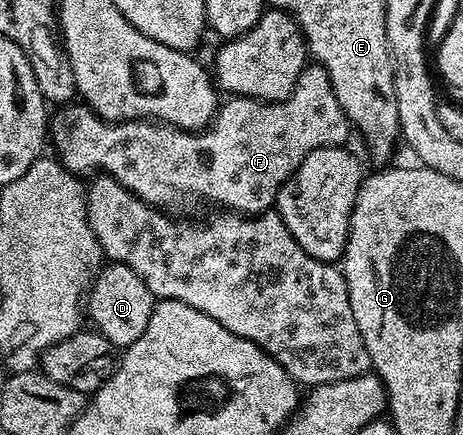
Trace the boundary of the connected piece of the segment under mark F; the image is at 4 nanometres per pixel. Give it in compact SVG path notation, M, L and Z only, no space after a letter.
M312 62L296 79L291 94L284 100L265 102L251 96L232 96L219 105L212 123L203 130L186 132L174 124L150 120L118 120L109 122L93 112L83 102L61 107L50 120L50 144L56 147L55 155L73 174L99 170L113 176L122 186L135 193L148 204L161 210L192 208L200 199L220 204L221 209L246 216L258 216L275 205L280 187L298 170L298 166L314 150L335 148L345 143L350 125L330 84L326 70Z

